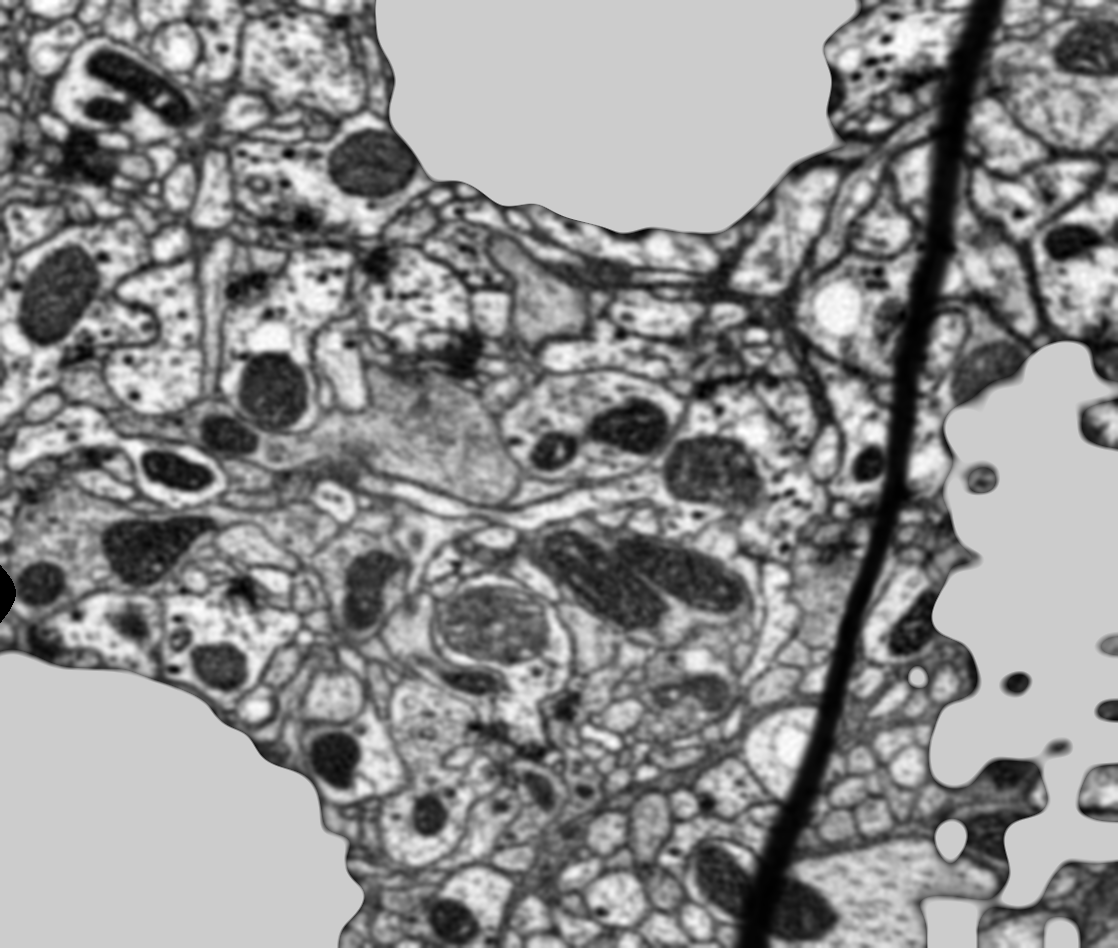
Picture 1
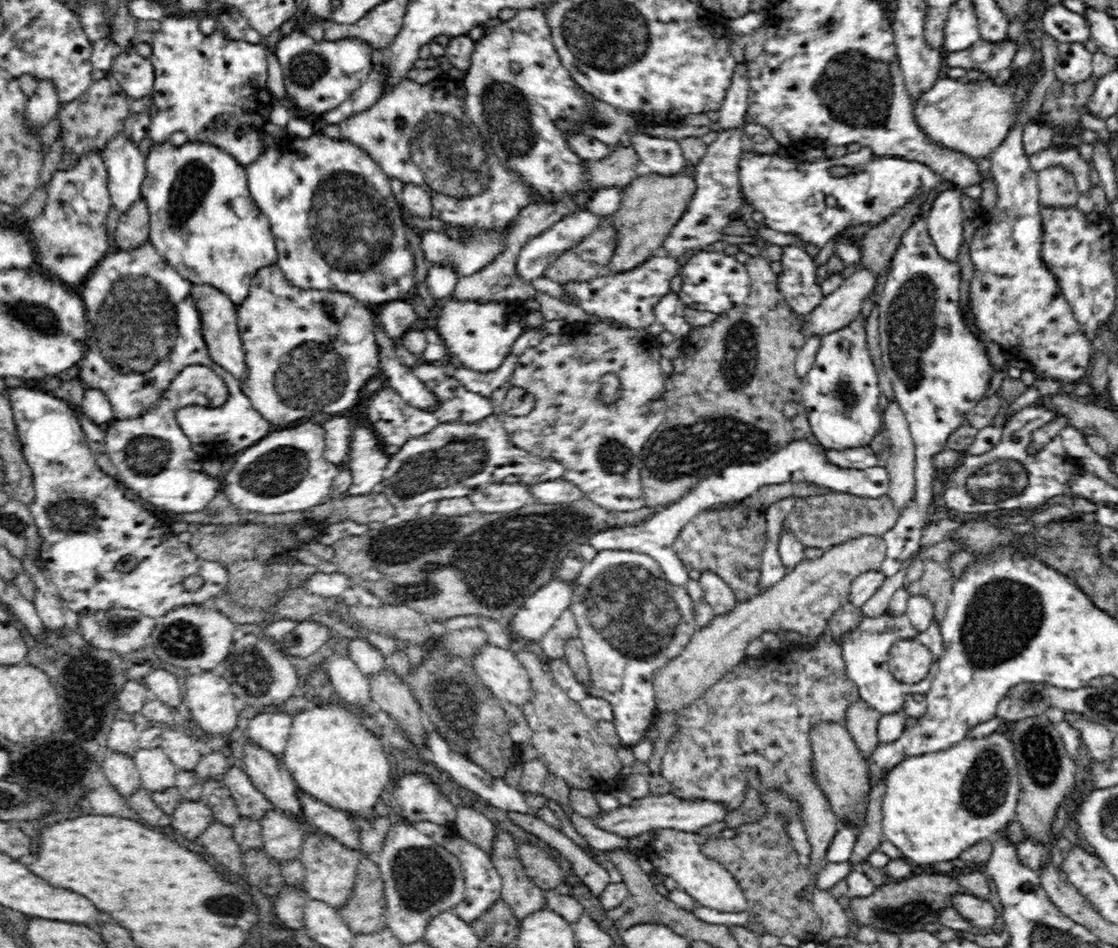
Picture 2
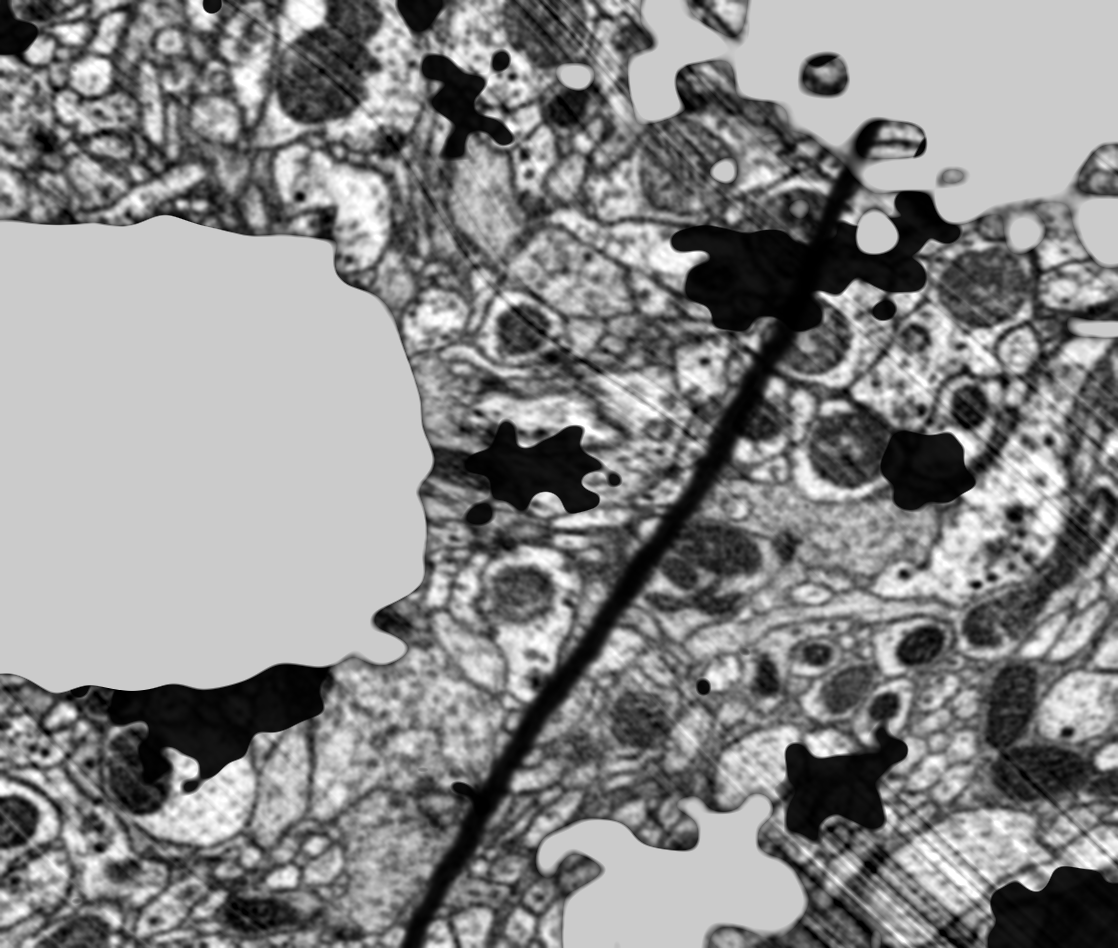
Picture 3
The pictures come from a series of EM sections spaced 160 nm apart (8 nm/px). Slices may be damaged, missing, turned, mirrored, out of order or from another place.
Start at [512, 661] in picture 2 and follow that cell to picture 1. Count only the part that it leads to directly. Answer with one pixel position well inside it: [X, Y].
[622, 714]

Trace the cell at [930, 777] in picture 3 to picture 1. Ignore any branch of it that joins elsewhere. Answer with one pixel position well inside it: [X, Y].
[907, 770]

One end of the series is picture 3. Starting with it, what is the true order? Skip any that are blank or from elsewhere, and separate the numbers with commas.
3, 2, 1

